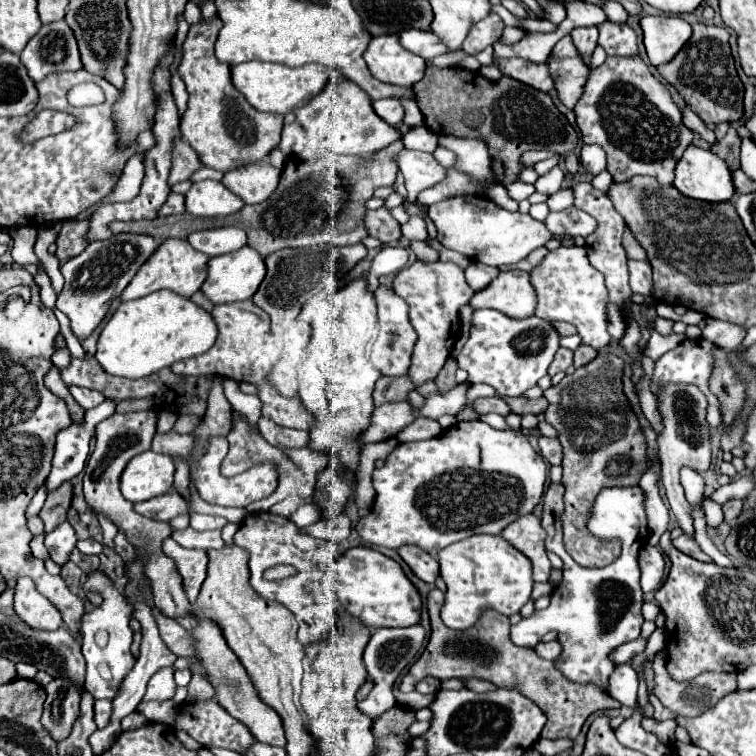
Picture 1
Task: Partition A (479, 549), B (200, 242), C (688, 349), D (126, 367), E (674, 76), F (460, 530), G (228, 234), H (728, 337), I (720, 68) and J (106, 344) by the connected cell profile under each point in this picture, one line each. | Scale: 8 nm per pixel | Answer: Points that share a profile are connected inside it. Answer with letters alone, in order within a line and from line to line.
A
B G
C
D J
E I
F
H

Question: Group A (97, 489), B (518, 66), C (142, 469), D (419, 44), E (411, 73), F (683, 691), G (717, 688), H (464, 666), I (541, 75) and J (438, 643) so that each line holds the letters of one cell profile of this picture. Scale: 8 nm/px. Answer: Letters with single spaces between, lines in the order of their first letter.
A
B I
C
D
E
F G
H J

